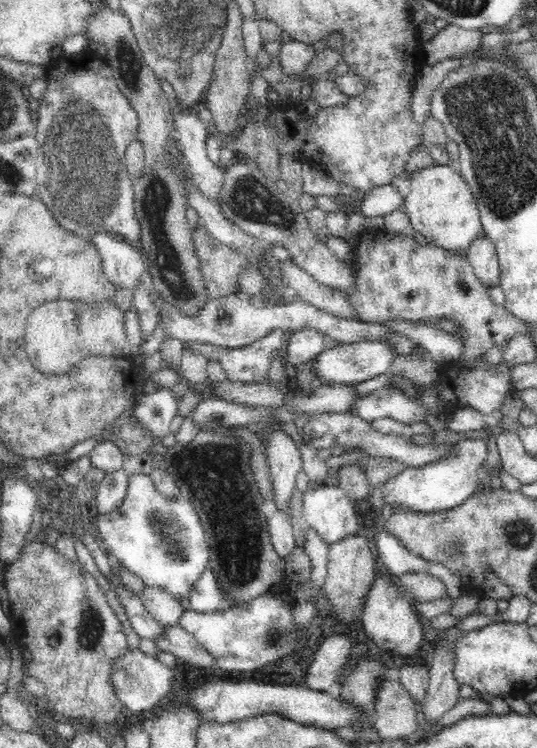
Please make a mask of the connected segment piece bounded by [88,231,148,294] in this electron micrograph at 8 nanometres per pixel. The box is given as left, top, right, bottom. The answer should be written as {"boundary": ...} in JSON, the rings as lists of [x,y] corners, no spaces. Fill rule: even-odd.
{"boundary":[[[98,231],[88,239],[102,257],[104,275],[108,276],[115,287],[128,288],[133,294],[139,278],[148,268],[138,249],[106,231]]]}

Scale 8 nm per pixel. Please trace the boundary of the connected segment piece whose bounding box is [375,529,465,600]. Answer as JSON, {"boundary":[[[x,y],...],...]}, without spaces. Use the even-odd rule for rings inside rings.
{"boundary":[[[383,529],[375,536],[376,550],[380,562],[386,566],[390,574],[402,576],[406,572],[426,573],[440,578],[446,586],[446,595],[456,600],[465,591],[460,579],[450,572],[446,565],[430,562],[420,555],[411,553],[406,547],[402,547],[400,541],[392,533]]]}

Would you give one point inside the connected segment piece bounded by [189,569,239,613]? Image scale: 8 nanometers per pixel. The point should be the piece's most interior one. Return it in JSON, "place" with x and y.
{"place":[206,596]}

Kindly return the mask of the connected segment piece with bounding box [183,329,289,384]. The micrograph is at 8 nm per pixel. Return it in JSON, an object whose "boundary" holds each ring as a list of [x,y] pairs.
{"boundary":[[[277,329],[264,339],[242,349],[228,349],[197,341],[183,343],[186,344],[186,349],[196,351],[210,361],[219,362],[228,379],[246,384],[262,384],[269,380],[268,369],[271,367],[272,359],[276,356],[283,358],[282,348],[288,334]]]}

